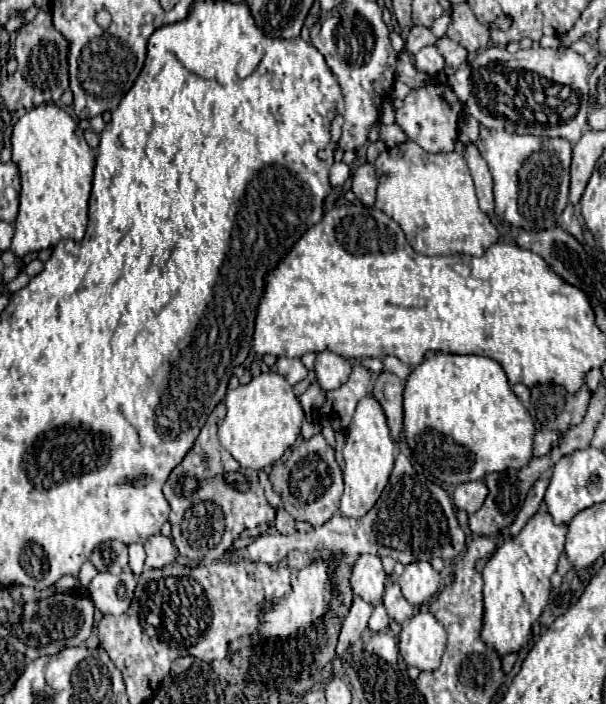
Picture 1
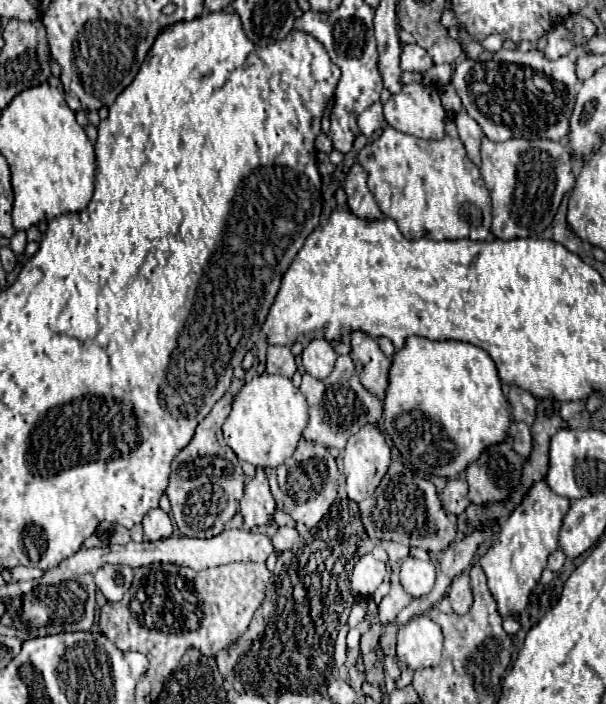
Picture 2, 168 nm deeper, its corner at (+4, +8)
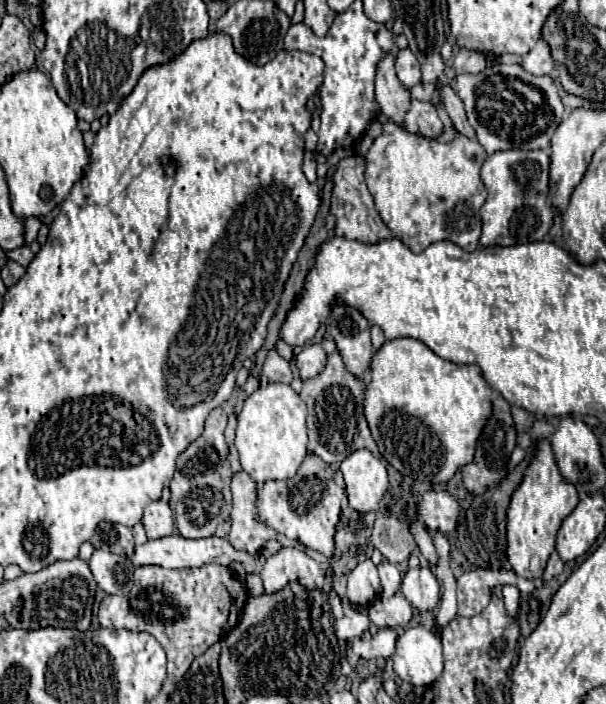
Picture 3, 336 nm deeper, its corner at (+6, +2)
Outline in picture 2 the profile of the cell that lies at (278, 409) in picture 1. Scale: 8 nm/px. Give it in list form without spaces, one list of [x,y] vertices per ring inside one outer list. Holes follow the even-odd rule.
[[[260,375],[242,387],[232,403],[232,413],[224,423],[224,439],[238,459],[254,467],[278,467],[292,457],[302,431],[308,425],[308,403],[298,387],[282,375]]]

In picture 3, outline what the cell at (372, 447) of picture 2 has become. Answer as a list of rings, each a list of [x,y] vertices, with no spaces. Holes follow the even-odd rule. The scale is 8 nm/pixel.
[[[356,449],[342,461],[340,471],[346,481],[350,507],[358,513],[378,511],[388,489],[386,461],[374,457],[368,449]]]

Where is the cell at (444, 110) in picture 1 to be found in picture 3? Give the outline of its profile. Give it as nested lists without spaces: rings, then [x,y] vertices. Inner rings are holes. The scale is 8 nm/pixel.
[[[412,99],[412,105],[404,115],[402,127],[408,133],[416,133],[416,135],[422,135],[426,139],[438,139],[442,129],[444,129],[442,121],[438,119],[436,107],[432,103],[424,103],[418,99]]]

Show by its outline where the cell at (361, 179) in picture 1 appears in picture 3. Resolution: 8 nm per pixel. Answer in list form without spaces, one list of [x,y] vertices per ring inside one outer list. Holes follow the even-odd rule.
[[[348,157],[338,163],[334,173],[334,191],[332,191],[332,213],[336,215],[336,235],[350,237],[362,243],[374,243],[380,239],[388,239],[392,233],[384,225],[382,217],[374,207],[374,199],[364,183],[364,157]]]

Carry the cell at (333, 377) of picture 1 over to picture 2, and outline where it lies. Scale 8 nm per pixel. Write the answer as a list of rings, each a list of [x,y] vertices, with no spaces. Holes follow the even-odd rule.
[[[314,339],[310,341],[304,351],[302,351],[302,363],[304,369],[316,377],[316,379],[326,379],[336,363],[336,351],[332,347],[332,343],[328,343],[326,339]]]

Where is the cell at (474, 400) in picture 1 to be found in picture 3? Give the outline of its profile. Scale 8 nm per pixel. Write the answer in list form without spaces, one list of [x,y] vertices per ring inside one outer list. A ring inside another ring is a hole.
[[[404,337],[386,341],[376,351],[364,399],[364,413],[382,457],[392,467],[396,467],[402,475],[412,477],[414,481],[446,483],[460,467],[474,459],[476,441],[486,421],[492,417],[492,389],[478,365],[458,365],[446,361],[428,349],[422,341]]]

